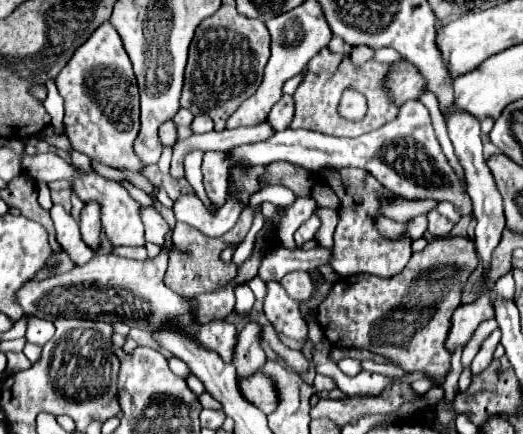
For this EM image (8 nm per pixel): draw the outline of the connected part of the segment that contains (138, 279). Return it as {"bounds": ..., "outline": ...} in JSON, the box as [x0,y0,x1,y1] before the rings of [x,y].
{"bounds":[17,248,235,362],"outline":[[[167,248],[155,258],[133,260],[97,252],[93,260],[85,266],[77,266],[65,274],[53,274],[43,280],[29,280],[17,290],[17,302],[23,312],[35,314],[43,320],[55,322],[57,318],[85,318],[101,322],[125,322],[129,326],[157,330],[165,322],[181,326],[185,332],[193,334],[205,348],[215,350],[225,362],[231,362],[235,346],[235,326],[225,320],[211,320],[209,324],[197,328],[191,320],[191,302],[183,296],[171,292],[163,284],[163,274],[167,270]]]}

